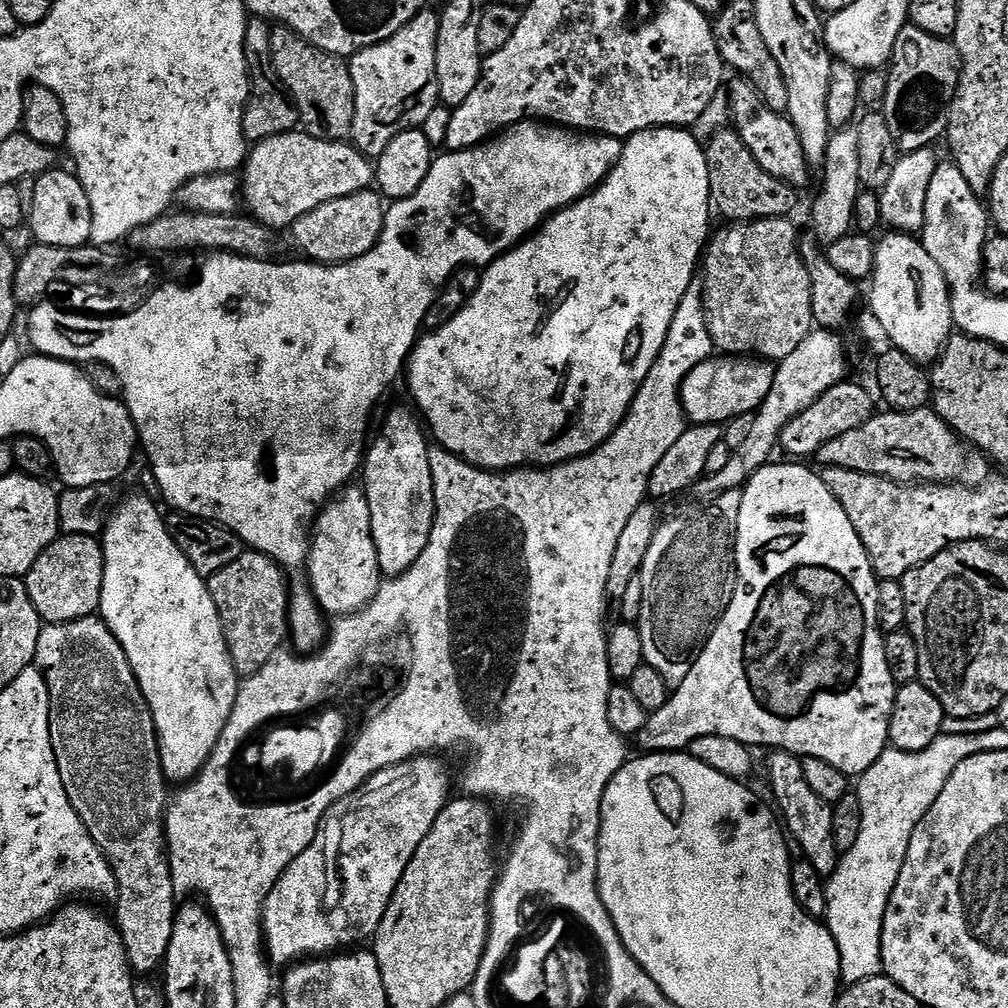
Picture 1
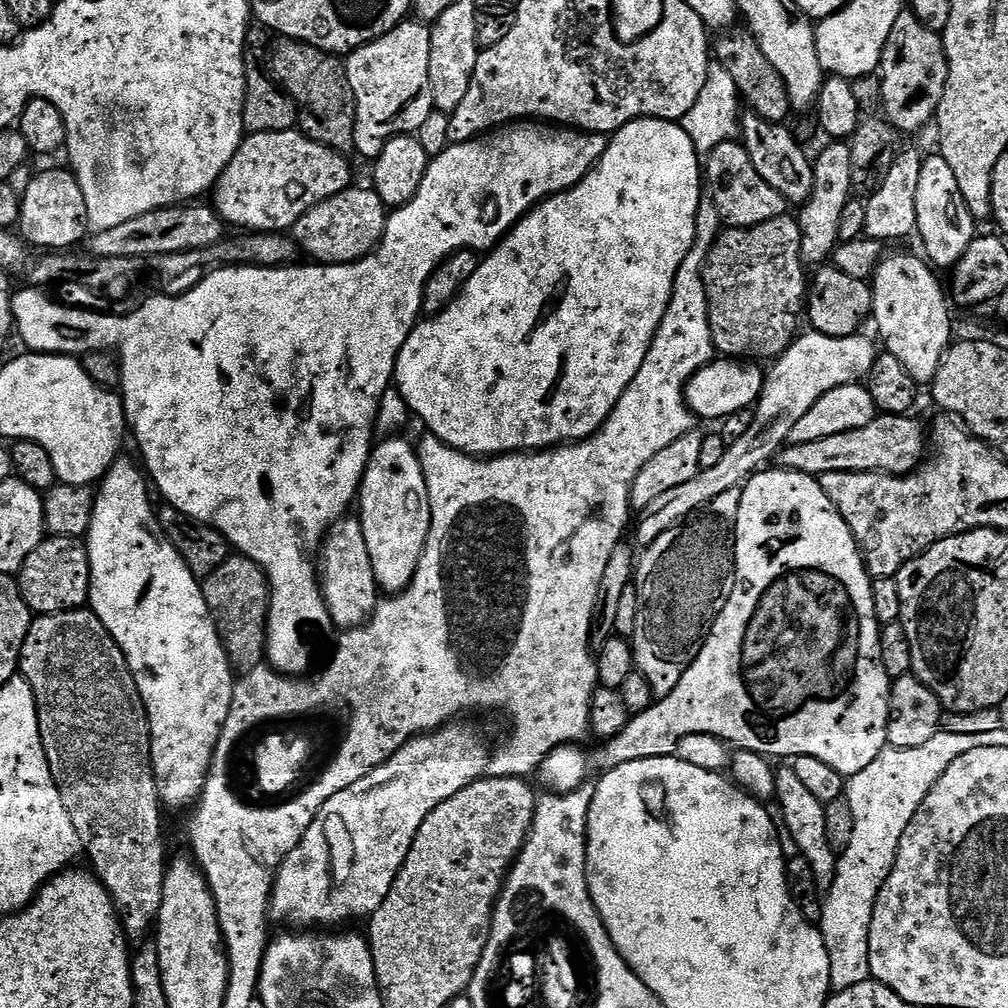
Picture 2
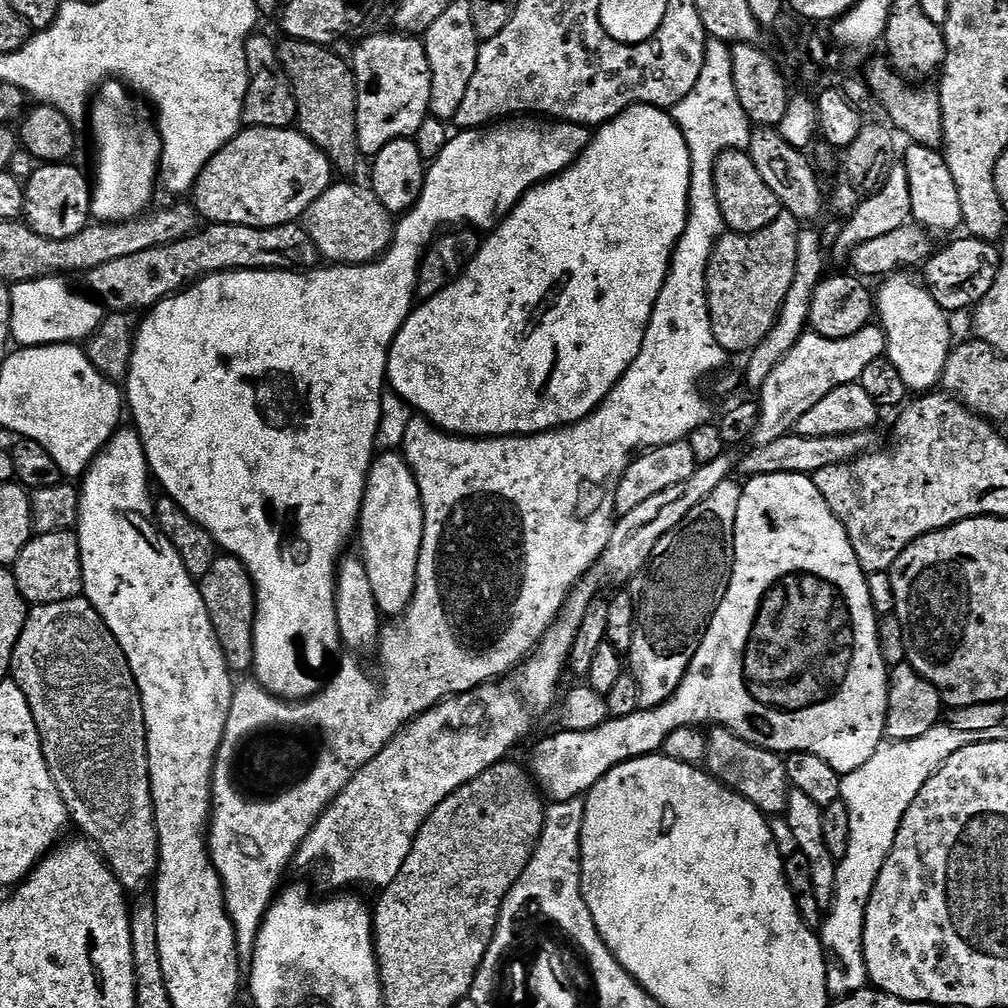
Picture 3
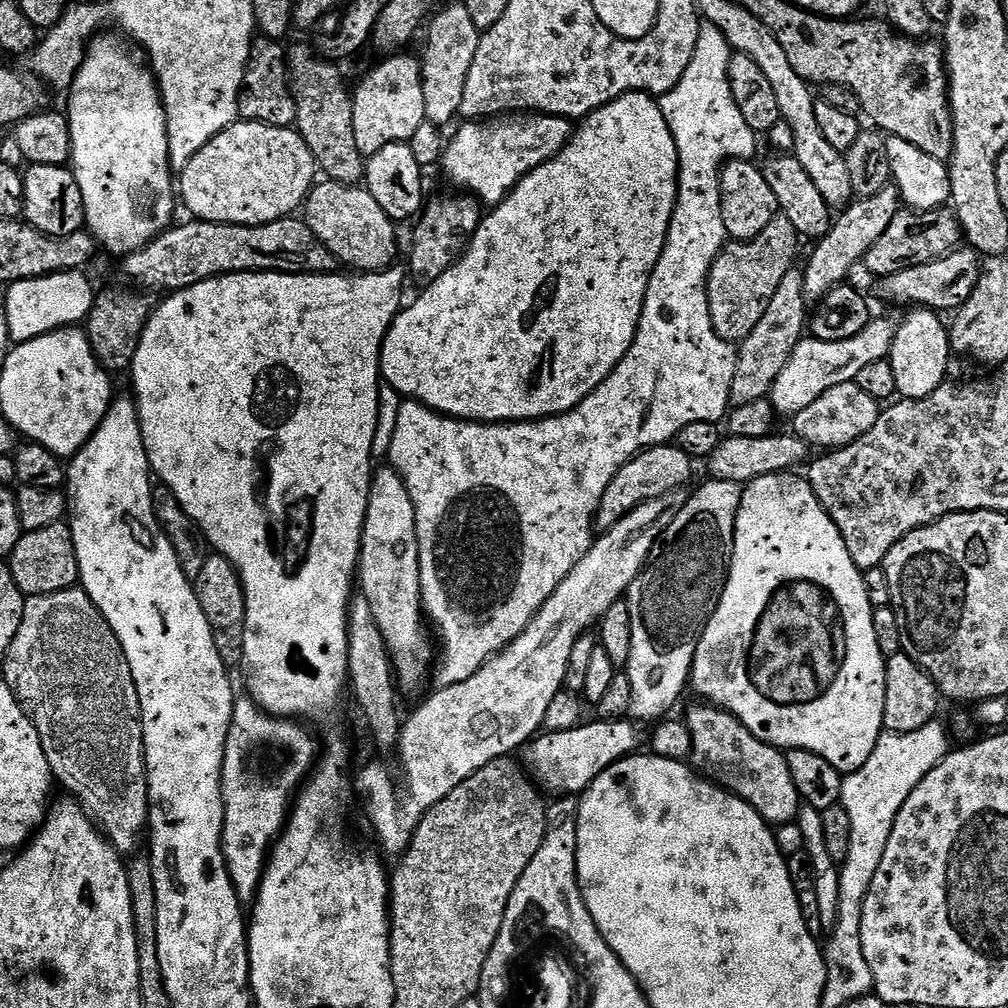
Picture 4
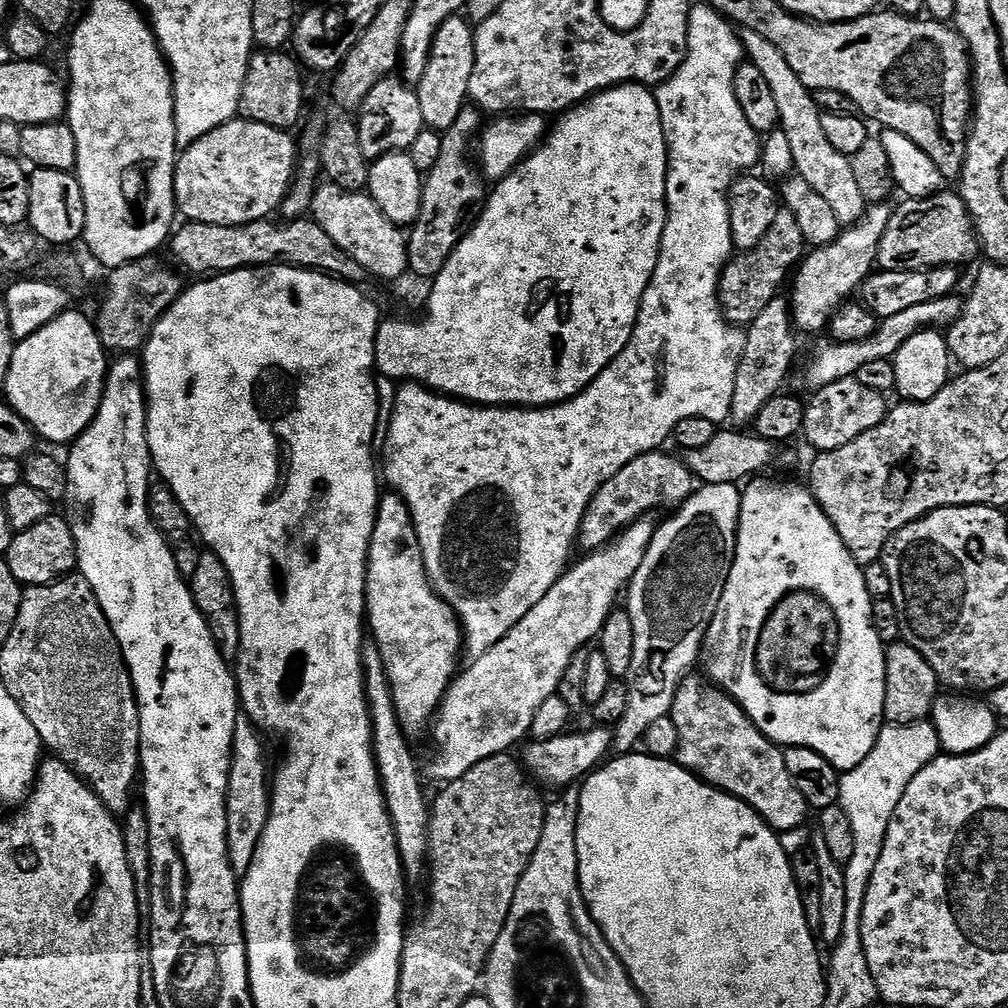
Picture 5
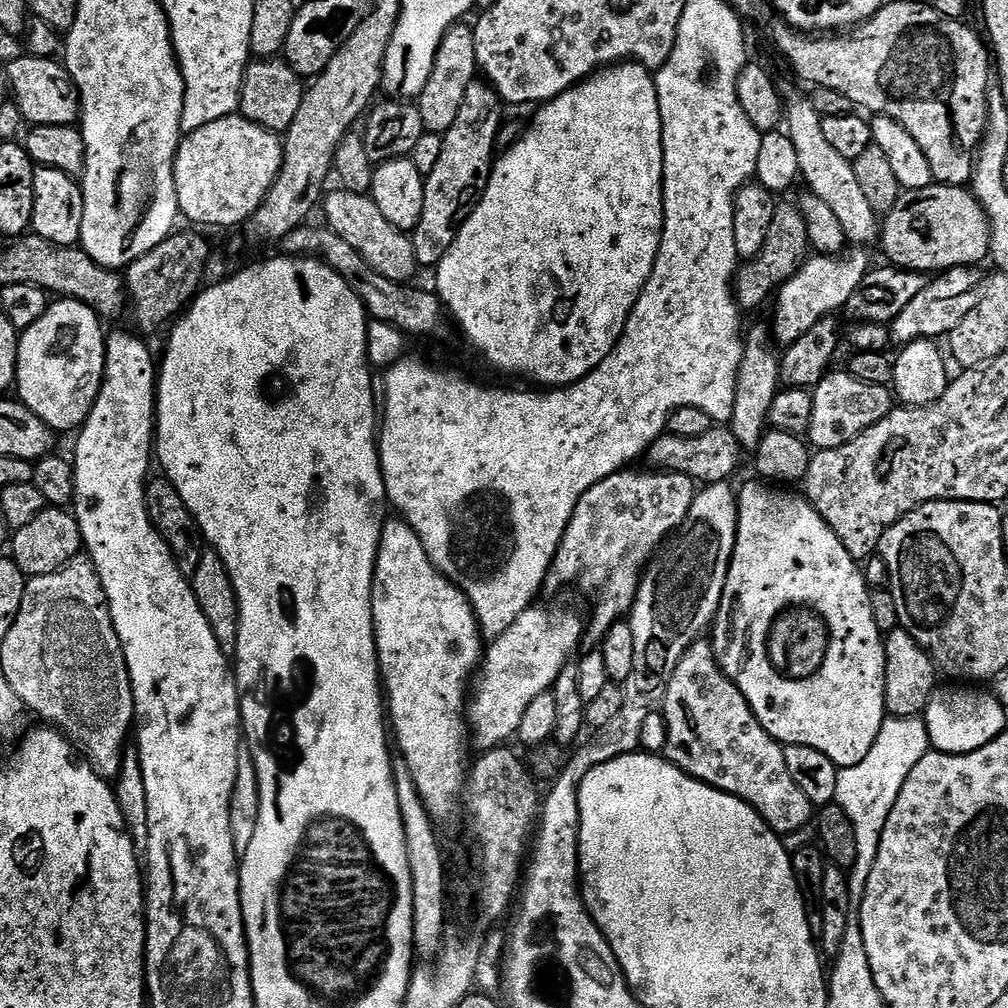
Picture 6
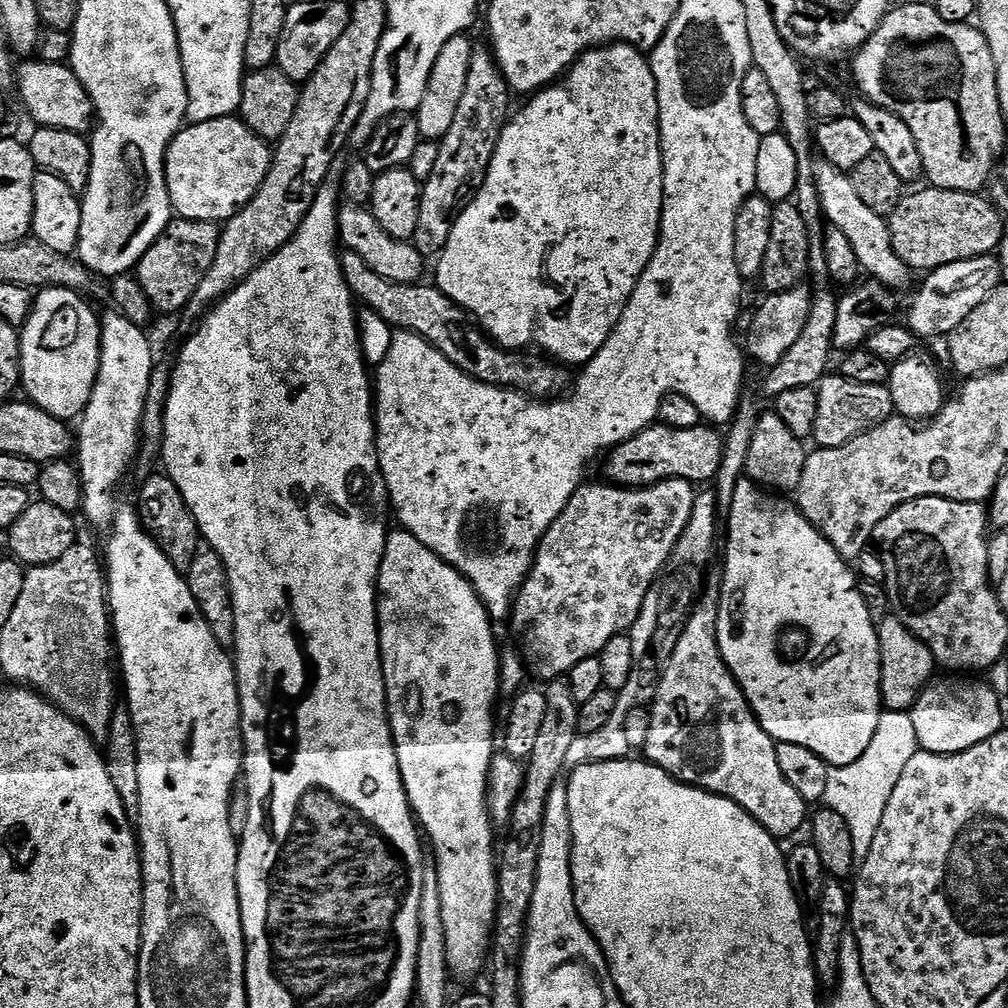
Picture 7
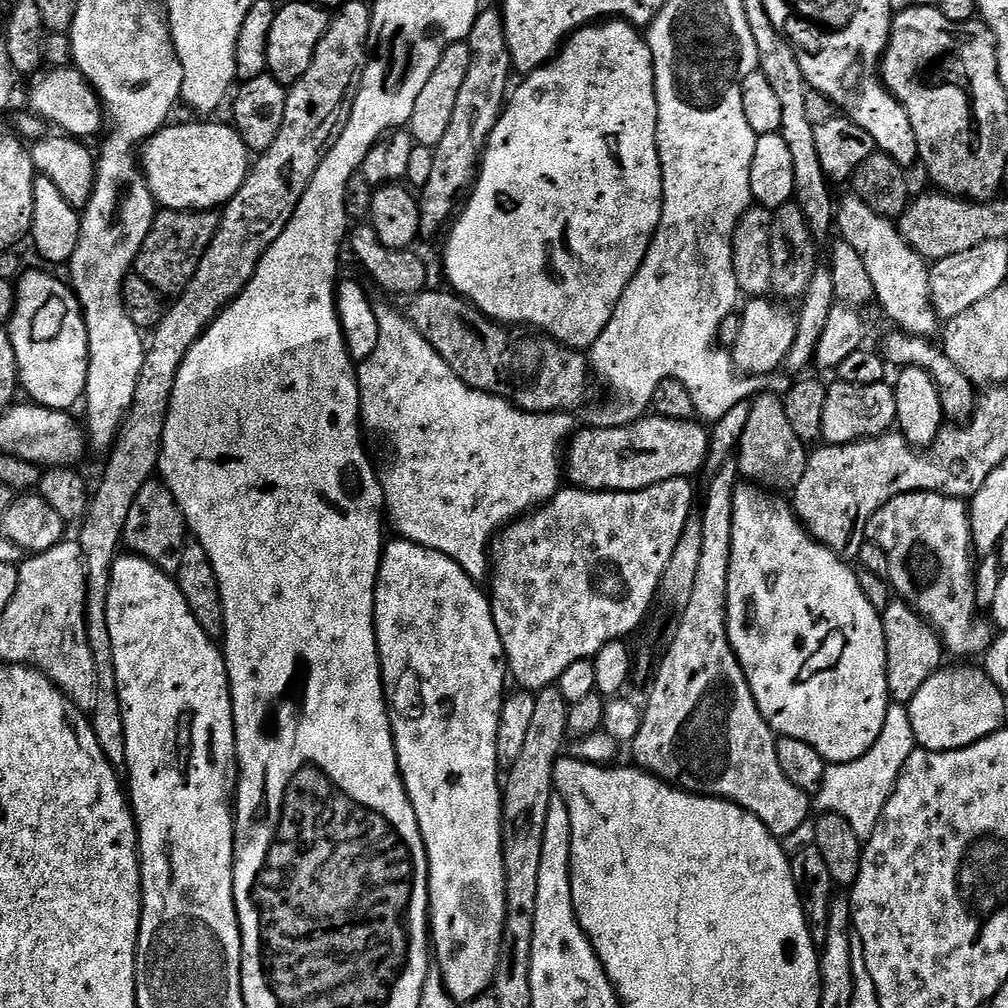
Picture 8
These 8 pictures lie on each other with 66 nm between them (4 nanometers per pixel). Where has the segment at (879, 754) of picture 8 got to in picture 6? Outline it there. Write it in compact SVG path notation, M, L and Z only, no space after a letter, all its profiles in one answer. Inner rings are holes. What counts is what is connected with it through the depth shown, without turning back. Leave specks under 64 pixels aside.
M894 716L885 719L884 725L878 730L874 746L870 746L862 762L839 769L835 803L840 805L846 818L850 818L856 839L856 862L850 868L850 884L853 889L863 889L878 854L880 831L886 826L886 818L910 770L918 766L918 762L929 750L927 728L923 719L915 716Z

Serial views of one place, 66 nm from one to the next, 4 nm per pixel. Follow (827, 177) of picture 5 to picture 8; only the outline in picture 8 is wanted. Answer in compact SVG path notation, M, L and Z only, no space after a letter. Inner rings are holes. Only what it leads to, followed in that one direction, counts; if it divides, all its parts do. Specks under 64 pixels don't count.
M848 194L848 197L841 204L839 201L834 224L842 239L850 242L850 246L854 246L854 250L858 250L858 255L870 273L870 282L874 282L875 303L880 304L881 310L896 323L893 325L899 331L907 332L909 336L917 338L935 337L932 335L935 332L937 335L938 317L935 310L932 309L932 299L930 298L930 278L928 277L930 268L920 255L905 242L899 227L889 217L874 214L874 210L870 210L870 206L863 204L854 194Z

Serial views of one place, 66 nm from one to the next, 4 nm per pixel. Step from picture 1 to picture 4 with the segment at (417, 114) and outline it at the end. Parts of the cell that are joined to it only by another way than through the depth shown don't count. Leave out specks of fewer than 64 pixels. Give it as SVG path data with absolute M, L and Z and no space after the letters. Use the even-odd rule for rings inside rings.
M392 54L381 62L377 68L372 68L360 80L360 85L355 85L352 97L352 109L354 110L354 138L358 142L358 150L364 157L378 154L382 146L391 144L403 144L418 130L418 126L426 123L424 119L424 95L422 94L422 64L419 59L408 54Z

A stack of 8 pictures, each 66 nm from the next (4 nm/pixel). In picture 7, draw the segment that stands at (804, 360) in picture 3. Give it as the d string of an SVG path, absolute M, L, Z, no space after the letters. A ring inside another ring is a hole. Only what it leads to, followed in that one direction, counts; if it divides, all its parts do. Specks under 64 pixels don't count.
M995 255L966 258L962 262L950 262L950 266L935 268L923 277L924 285L916 292L908 308L906 328L921 341L932 340L935 336L947 338L952 331L970 315L970 310L982 306L991 292L1001 287L1000 262Z

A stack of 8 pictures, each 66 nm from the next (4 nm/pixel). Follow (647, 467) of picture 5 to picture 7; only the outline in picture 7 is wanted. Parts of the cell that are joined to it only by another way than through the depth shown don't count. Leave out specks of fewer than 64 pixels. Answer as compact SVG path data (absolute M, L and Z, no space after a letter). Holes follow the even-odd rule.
M664 480L660 484L649 484L647 488L633 489L604 484L588 482L573 494L566 508L558 514L558 518L550 526L548 533L542 537L539 546L536 547L536 554L528 577L520 585L520 591L515 593L512 601L510 624L513 624L518 631L524 632L524 644L528 647L529 657L527 656L527 659L530 661L531 671L533 668L544 682L567 677L568 671L574 666L578 666L578 662L591 656L599 656L606 646L606 642L610 642L610 638L627 633L631 629L632 623L638 618L642 602L646 598L650 586L659 576L660 569L670 558L678 538L682 538L682 530L686 530L686 522L690 522L690 510L694 510L694 502L698 495L697 489L689 480Z

